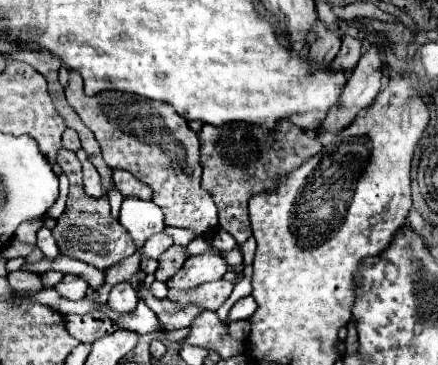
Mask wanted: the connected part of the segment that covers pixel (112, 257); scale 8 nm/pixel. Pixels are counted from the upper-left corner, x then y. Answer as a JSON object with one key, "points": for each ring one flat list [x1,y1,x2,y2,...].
{"points":[[61,149,59,155,57,155,57,165,63,169,63,173,67,175,67,179,71,183,69,185,67,209,57,219,57,227,53,229,53,237,57,241,57,247,59,247,61,255,79,259,79,261,89,263,89,265,93,265,97,269,107,269,107,267,115,265,117,261,133,255,135,253,135,243,127,235,127,231,123,231,123,227,119,225,119,221,111,217,109,201,105,197,93,199,93,197,85,195,85,191,83,191,81,163,75,157,75,153]]}

